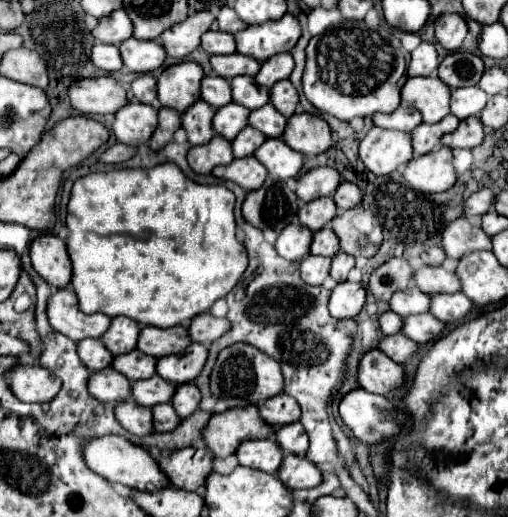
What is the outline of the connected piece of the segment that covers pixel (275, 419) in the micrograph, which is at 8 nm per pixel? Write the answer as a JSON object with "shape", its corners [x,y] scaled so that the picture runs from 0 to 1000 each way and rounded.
{"shape":[[[559,760],[524,772],[508,791],[512,791],[512,807],[528,822],[547,822],[551,826],[551,822],[587,814],[587,779],[579,779],[579,772],[571,772]]]}

